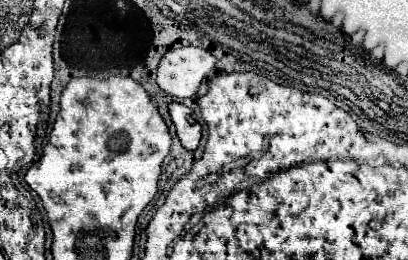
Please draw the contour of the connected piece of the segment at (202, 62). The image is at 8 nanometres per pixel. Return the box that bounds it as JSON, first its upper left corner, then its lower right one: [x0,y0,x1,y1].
[156,46,216,100]

